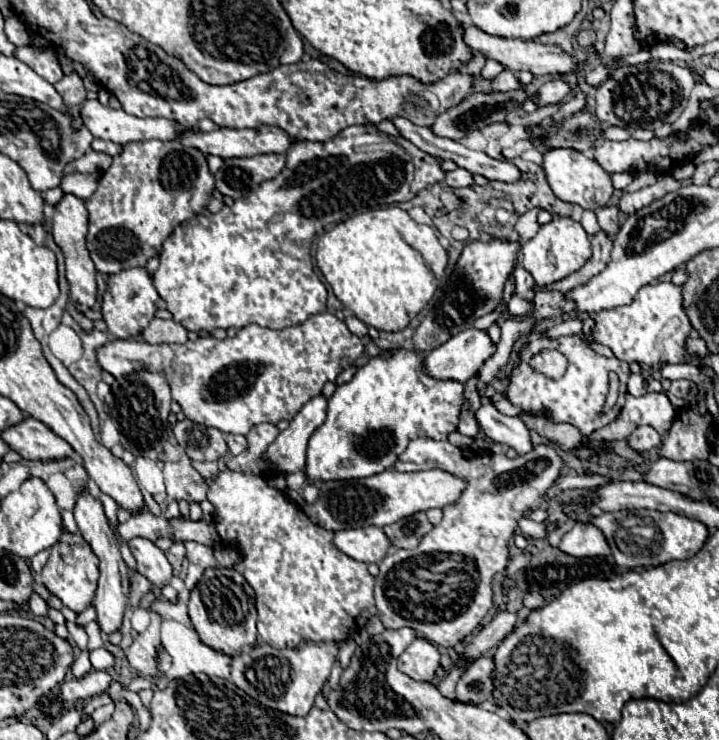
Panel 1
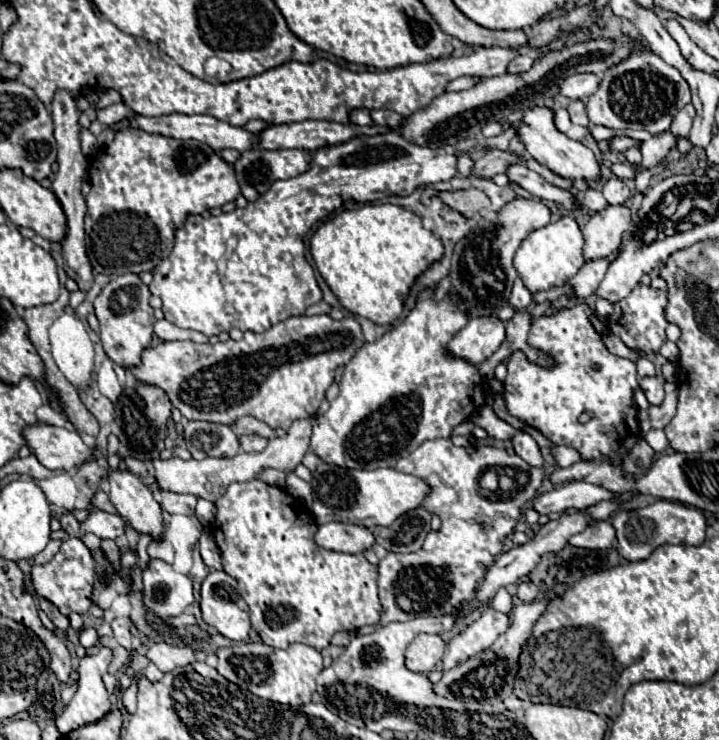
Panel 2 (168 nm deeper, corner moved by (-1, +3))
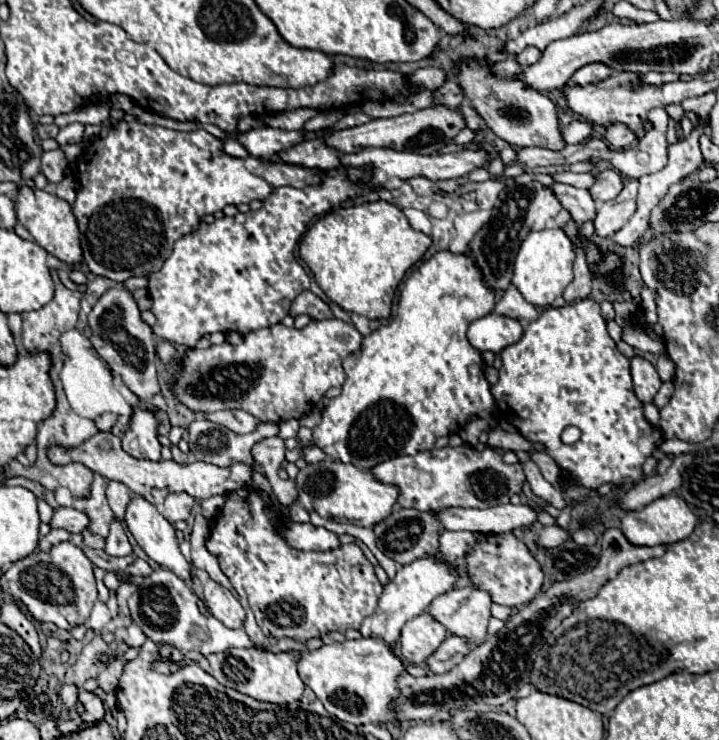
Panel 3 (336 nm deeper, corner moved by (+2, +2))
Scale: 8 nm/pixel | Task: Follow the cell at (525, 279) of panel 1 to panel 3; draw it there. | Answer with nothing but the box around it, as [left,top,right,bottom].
[494,287,540,323]

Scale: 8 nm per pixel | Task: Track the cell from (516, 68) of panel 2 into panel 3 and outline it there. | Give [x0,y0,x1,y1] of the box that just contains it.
[516,47,542,67]

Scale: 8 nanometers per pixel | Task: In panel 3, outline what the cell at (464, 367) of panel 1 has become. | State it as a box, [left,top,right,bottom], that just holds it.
[468,313,524,353]

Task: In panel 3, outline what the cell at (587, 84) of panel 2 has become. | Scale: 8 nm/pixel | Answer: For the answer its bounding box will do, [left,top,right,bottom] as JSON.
[572,63,614,85]

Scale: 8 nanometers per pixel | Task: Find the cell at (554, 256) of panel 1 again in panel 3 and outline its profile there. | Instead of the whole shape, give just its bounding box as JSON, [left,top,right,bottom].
[512,227,574,307]

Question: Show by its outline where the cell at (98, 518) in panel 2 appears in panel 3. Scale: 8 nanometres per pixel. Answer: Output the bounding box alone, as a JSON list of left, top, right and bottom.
[50,507,88,533]

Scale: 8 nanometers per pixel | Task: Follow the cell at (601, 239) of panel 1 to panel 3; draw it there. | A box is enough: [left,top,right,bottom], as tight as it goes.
[594,179,638,237]

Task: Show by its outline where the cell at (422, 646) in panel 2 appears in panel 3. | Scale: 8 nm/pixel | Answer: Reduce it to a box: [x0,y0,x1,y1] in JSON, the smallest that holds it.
[400,611,446,663]

